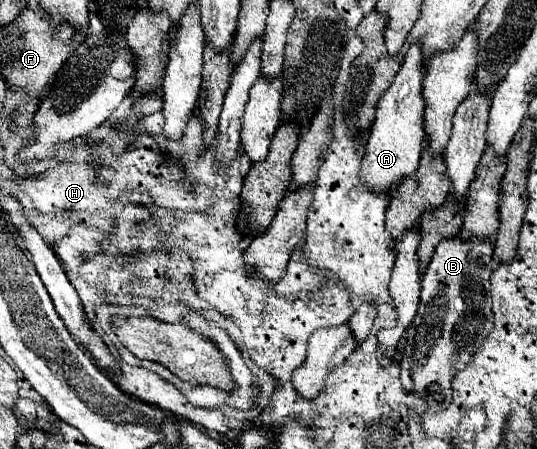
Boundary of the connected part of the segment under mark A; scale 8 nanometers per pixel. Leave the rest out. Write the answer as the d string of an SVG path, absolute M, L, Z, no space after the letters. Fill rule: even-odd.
M415 41L409 51L405 53L403 65L397 71L397 75L391 81L391 87L385 91L385 95L377 103L375 121L369 131L365 157L361 165L361 177L369 185L369 189L375 189L373 193L395 189L405 175L415 173L421 151L423 151L423 77L427 71L427 63L421 51L419 41Z

